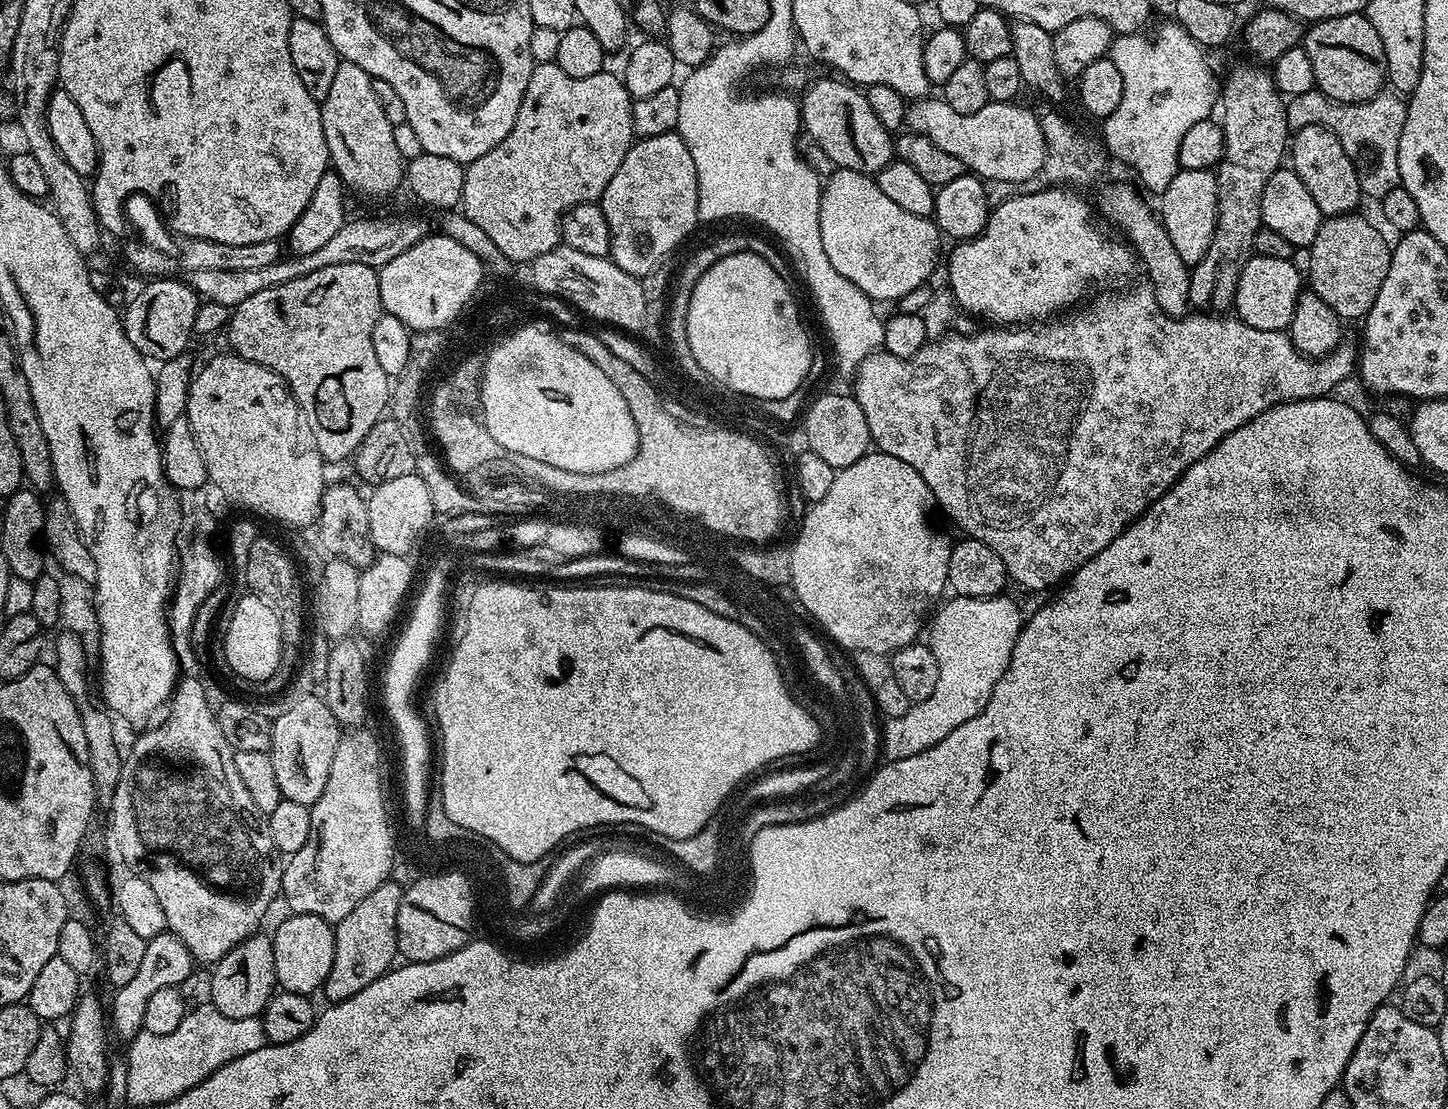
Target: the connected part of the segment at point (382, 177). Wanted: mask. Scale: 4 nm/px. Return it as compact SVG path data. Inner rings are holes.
M341 60L334 72L333 82L326 98L320 101L322 114L322 134L326 134L326 146L331 167L344 181L345 189L357 192L360 196L369 196L372 200L380 200L391 192L396 192L406 180L406 161L398 154L398 145L394 143L394 130L390 118L382 110L374 94L374 80L362 66L349 60Z

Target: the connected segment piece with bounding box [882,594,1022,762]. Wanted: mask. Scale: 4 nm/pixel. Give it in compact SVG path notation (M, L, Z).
M1008 594L990 598L953 595L951 599L945 599L935 609L927 629L926 643L938 661L934 694L912 704L903 716L883 721L882 756L885 761L914 758L914 754L930 750L930 746L942 742L946 734L958 730L962 722L970 722L970 718L977 716L986 702L990 702L998 678L1002 678L1010 666L1010 654L1014 654L1014 642L1018 642L1022 627L1019 606Z

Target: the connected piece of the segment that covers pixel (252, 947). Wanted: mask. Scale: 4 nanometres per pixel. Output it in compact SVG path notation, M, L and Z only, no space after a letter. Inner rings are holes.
M257 934L246 938L234 950L217 960L212 972L212 1003L226 1018L254 1018L263 1013L264 1007L277 991L274 970L274 946L271 935Z

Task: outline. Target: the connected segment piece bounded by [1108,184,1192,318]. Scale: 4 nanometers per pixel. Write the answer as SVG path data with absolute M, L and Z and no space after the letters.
M1116 184L1108 192L1108 212L1116 219L1121 228L1123 239L1130 245L1133 253L1148 267L1147 279L1156 294L1160 309L1169 316L1181 317L1190 310L1188 291L1192 273L1190 266L1178 258L1178 250L1174 250L1174 242L1170 242L1170 234L1166 234L1157 213L1148 209L1148 204L1128 184Z

